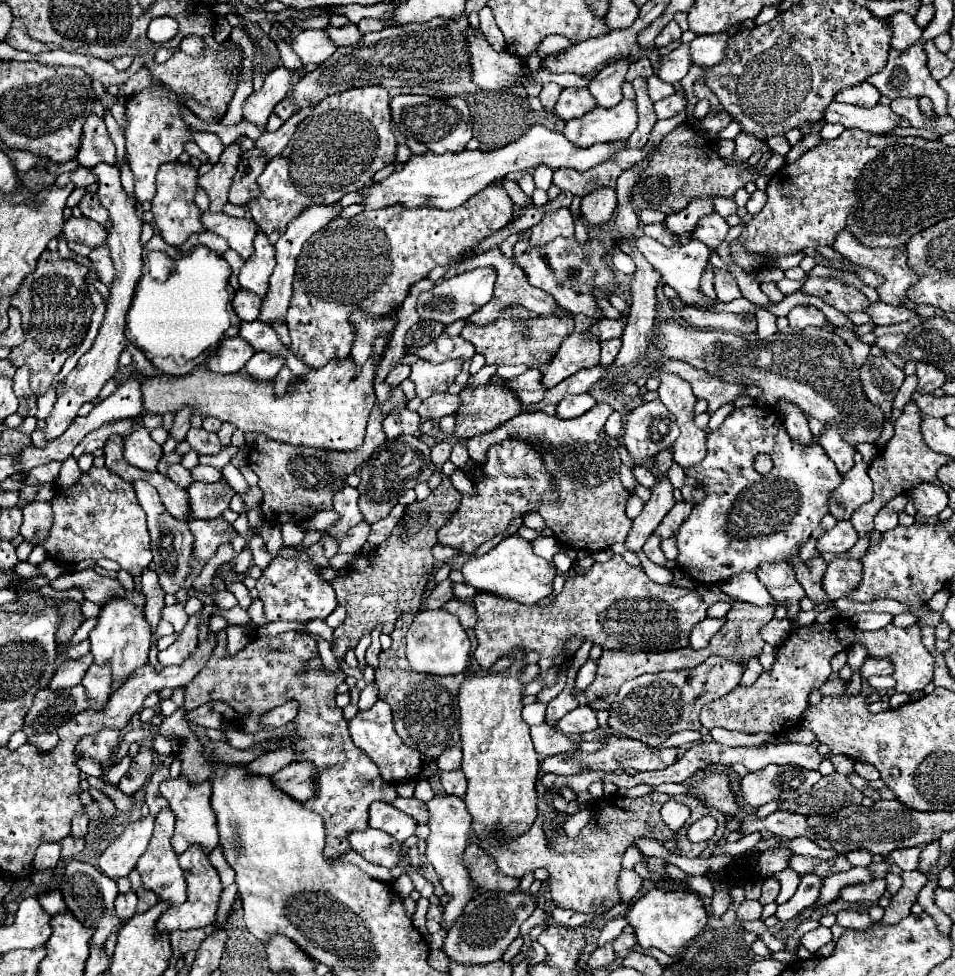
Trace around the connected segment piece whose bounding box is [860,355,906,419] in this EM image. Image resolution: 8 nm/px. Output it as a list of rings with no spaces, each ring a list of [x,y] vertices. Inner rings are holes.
[[[878,355],[878,357],[868,357],[864,367],[860,369],[860,379],[864,385],[864,393],[874,403],[886,419],[892,415],[892,403],[894,397],[904,381],[904,373],[900,367],[896,367],[888,357]],[[890,387],[890,389],[886,389]]]

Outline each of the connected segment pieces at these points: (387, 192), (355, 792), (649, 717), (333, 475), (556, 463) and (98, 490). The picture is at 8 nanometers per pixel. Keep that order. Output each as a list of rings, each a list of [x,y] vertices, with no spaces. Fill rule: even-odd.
[[[534,125],[532,129],[528,129],[518,141],[514,141],[514,143],[508,143],[506,147],[502,147],[502,149],[494,149],[494,151],[462,151],[462,153],[444,153],[444,155],[436,155],[436,153],[432,153],[432,151],[428,151],[428,153],[424,153],[424,155],[412,155],[410,157],[410,161],[408,163],[404,163],[404,169],[400,171],[400,173],[392,173],[390,177],[386,177],[386,179],[382,179],[382,181],[378,181],[378,183],[372,183],[370,187],[362,187],[362,191],[358,191],[358,193],[362,193],[364,195],[364,199],[360,201],[360,205],[364,207],[364,211],[374,211],[374,209],[382,209],[382,207],[392,207],[392,205],[402,205],[402,207],[406,207],[406,209],[416,209],[416,207],[436,207],[436,209],[454,209],[454,207],[458,207],[458,205],[462,205],[466,199],[470,199],[472,195],[476,195],[478,191],[482,191],[484,187],[488,187],[490,183],[494,183],[494,181],[498,181],[498,179],[502,179],[504,175],[508,175],[510,171],[530,171],[530,169],[536,169],[536,167],[540,167],[540,165],[546,165],[546,167],[550,167],[550,169],[576,169],[576,171],[590,171],[592,167],[596,167],[596,165],[600,165],[600,163],[606,163],[608,159],[614,159],[616,155],[618,155],[618,151],[622,151],[622,149],[626,149],[626,141],[614,141],[614,143],[596,143],[596,145],[592,145],[592,147],[586,147],[586,149],[582,149],[582,147],[576,147],[574,143],[570,143],[560,131],[550,131],[550,129],[546,129],[546,127],[542,127],[542,125]]]
[[[222,629],[222,631],[218,631],[216,633],[216,639],[218,639],[218,643],[216,643],[216,649],[212,651],[212,655],[210,655],[210,659],[206,661],[206,665],[202,667],[202,671],[186,685],[186,703],[184,703],[184,707],[186,709],[196,709],[196,707],[200,707],[200,705],[204,705],[204,703],[208,703],[208,701],[212,701],[212,699],[222,699],[224,703],[228,703],[236,713],[238,713],[238,729],[242,729],[244,733],[258,733],[258,731],[270,731],[270,729],[266,729],[266,727],[262,727],[260,723],[258,723],[258,719],[266,713],[266,711],[270,711],[270,709],[274,709],[274,707],[278,707],[278,705],[282,705],[282,703],[286,703],[286,701],[296,701],[298,703],[298,715],[294,717],[294,725],[296,725],[296,731],[292,733],[292,735],[284,735],[284,737],[268,737],[264,743],[256,743],[254,747],[264,747],[266,743],[276,743],[274,747],[276,749],[284,749],[284,747],[290,747],[290,749],[294,749],[296,751],[296,757],[300,759],[300,761],[308,761],[308,763],[312,763],[314,765],[314,795],[304,803],[304,807],[306,809],[310,809],[310,811],[316,811],[318,815],[322,815],[322,819],[324,819],[324,825],[326,825],[326,847],[324,847],[324,857],[326,859],[336,859],[336,857],[340,857],[340,855],[344,855],[346,851],[348,851],[348,841],[346,841],[346,833],[348,831],[366,831],[368,829],[368,807],[370,807],[370,803],[374,803],[374,801],[386,801],[386,803],[392,803],[396,797],[398,797],[398,793],[396,793],[396,787],[394,785],[388,785],[388,783],[384,783],[382,781],[382,777],[380,777],[380,771],[378,771],[378,767],[374,765],[374,761],[362,751],[362,749],[358,749],[354,743],[352,743],[352,739],[350,739],[350,733],[348,733],[348,721],[344,719],[344,715],[342,715],[342,709],[336,705],[336,701],[334,701],[334,697],[336,697],[336,687],[346,679],[346,675],[342,673],[342,671],[336,671],[336,673],[332,673],[332,671],[328,671],[328,669],[308,669],[306,665],[308,665],[308,661],[312,661],[312,659],[316,659],[318,657],[318,643],[316,643],[316,639],[314,637],[310,637],[310,635],[306,635],[306,633],[296,633],[296,631],[286,631],[286,633],[280,633],[280,635],[258,635],[258,633],[254,633],[254,631],[248,631],[248,645],[244,647],[244,649],[240,649],[238,653],[234,653],[234,655],[228,655],[228,651],[224,649],[224,645],[228,643],[228,639],[226,639],[226,629]]]
[[[708,657],[704,663],[696,665],[694,669],[682,669],[682,671],[664,671],[664,673],[644,673],[636,679],[626,681],[612,707],[610,707],[610,719],[608,727],[612,727],[616,733],[642,741],[650,747],[660,745],[666,737],[672,733],[678,733],[682,729],[700,729],[700,709],[720,699],[722,695],[730,693],[734,687],[738,687],[746,665],[742,661],[726,659],[726,657]]]
[[[394,387],[390,401],[386,401],[384,405],[376,405],[372,409],[368,429],[366,429],[366,439],[362,447],[356,451],[348,451],[348,453],[332,451],[332,463],[292,463],[294,457],[298,455],[294,447],[280,447],[282,443],[266,435],[260,435],[256,439],[256,445],[250,451],[248,465],[260,479],[258,487],[264,493],[260,509],[266,513],[266,521],[274,525],[288,523],[288,521],[300,523],[304,519],[310,519],[314,513],[322,509],[332,509],[334,491],[340,491],[344,487],[344,477],[354,473],[374,453],[374,449],[386,439],[386,435],[382,433],[384,415],[388,415],[396,405],[402,405],[402,403],[406,403],[406,397],[400,387]]]
[[[602,403],[594,405],[586,415],[566,421],[550,417],[542,411],[520,413],[518,417],[502,423],[494,431],[468,439],[466,447],[474,461],[484,463],[486,451],[496,443],[502,443],[506,437],[534,443],[534,447],[544,453],[546,467],[556,479],[560,491],[558,503],[544,505],[540,509],[540,515],[564,547],[594,553],[608,549],[618,541],[624,541],[632,527],[632,521],[624,511],[628,495],[620,483],[620,453],[618,449],[610,447],[610,443],[600,435],[600,429],[604,429],[604,423],[612,415],[612,411],[612,405]]]
[[[92,467],[80,481],[62,489],[52,499],[54,521],[42,547],[50,559],[60,563],[78,563],[84,559],[112,559],[130,575],[140,575],[152,561],[146,515],[136,501],[132,483],[126,483],[106,467]]]

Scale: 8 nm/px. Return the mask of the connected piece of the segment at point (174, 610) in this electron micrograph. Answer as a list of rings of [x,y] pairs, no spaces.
[[[176,603],[176,605],[172,605],[172,607],[164,607],[164,609],[162,609],[162,619],[170,621],[170,623],[174,625],[174,631],[176,631],[176,633],[182,633],[188,615],[184,613],[184,605],[182,605],[182,603]]]

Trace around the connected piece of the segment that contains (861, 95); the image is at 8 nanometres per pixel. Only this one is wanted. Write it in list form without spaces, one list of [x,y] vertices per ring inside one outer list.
[[[860,83],[850,89],[846,87],[840,91],[840,95],[836,95],[836,101],[858,105],[858,107],[874,107],[878,99],[880,99],[880,91],[870,83]]]

